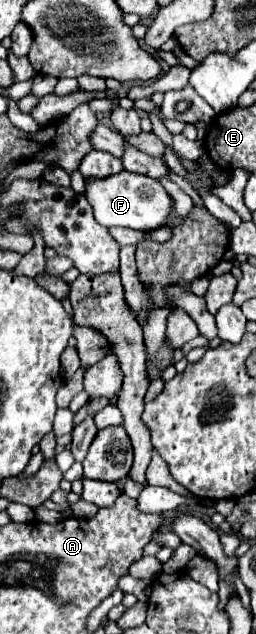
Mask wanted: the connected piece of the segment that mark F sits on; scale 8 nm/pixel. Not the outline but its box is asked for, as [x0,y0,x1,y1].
[86,170,170,232]

